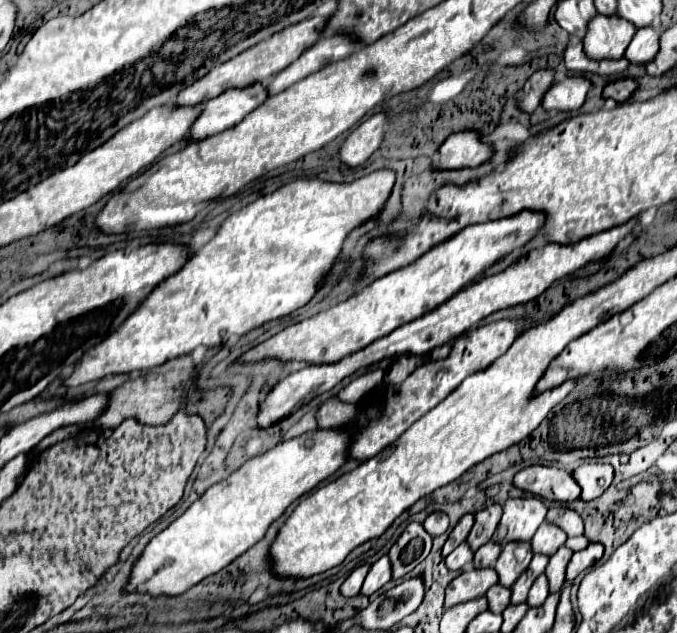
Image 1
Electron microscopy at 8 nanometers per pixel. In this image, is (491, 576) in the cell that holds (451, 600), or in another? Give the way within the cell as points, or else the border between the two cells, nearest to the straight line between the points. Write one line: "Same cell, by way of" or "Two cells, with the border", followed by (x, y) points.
Same cell, by way of (476, 591)

